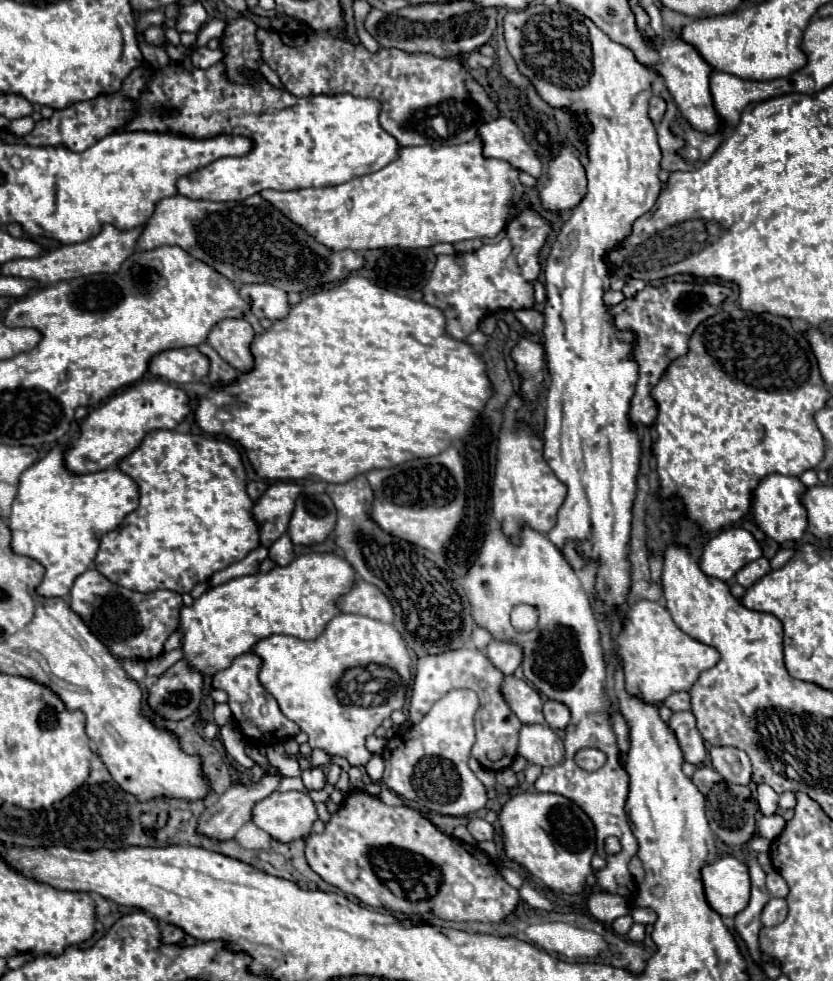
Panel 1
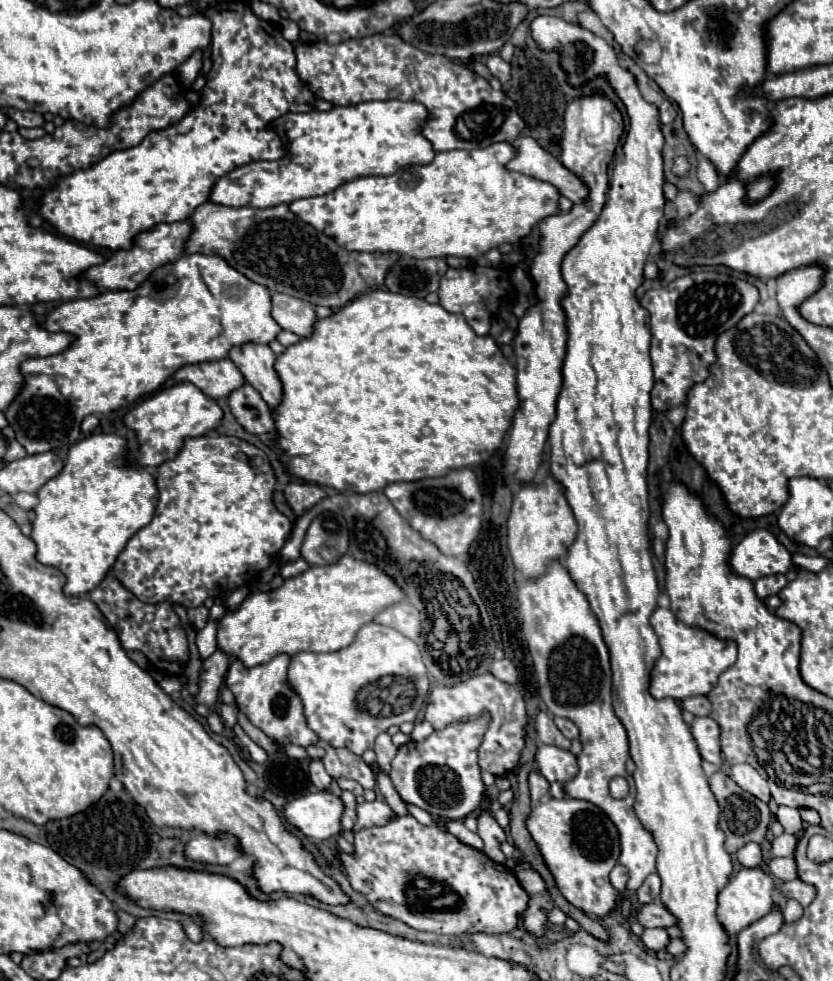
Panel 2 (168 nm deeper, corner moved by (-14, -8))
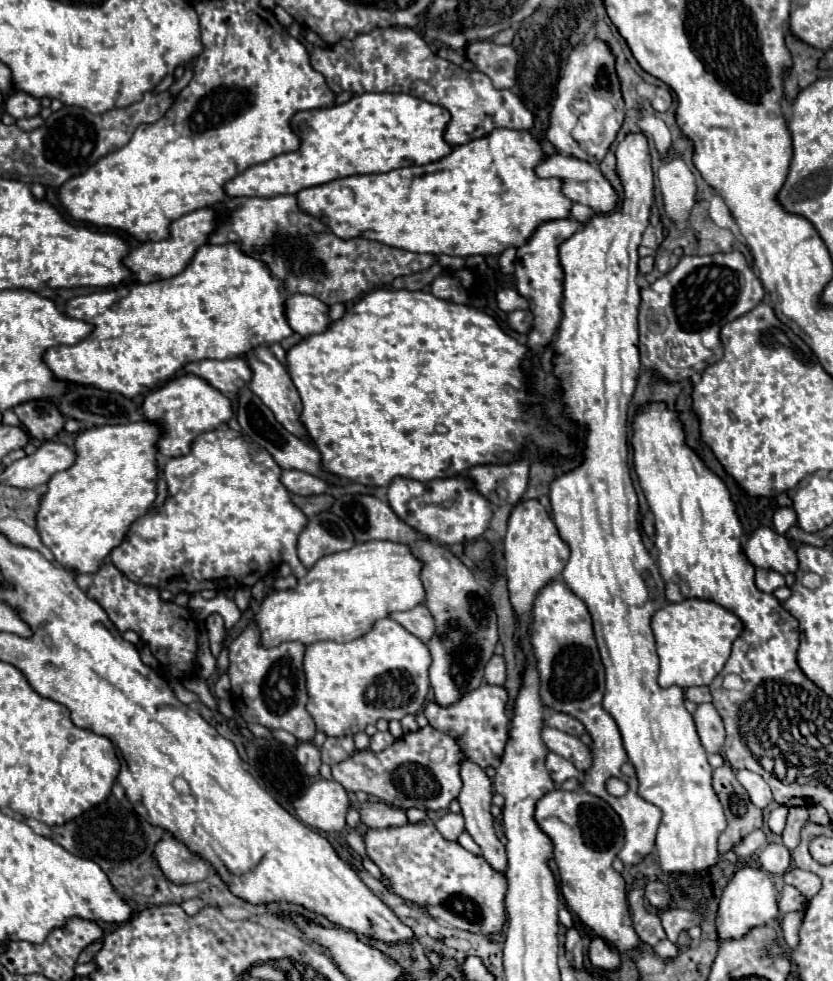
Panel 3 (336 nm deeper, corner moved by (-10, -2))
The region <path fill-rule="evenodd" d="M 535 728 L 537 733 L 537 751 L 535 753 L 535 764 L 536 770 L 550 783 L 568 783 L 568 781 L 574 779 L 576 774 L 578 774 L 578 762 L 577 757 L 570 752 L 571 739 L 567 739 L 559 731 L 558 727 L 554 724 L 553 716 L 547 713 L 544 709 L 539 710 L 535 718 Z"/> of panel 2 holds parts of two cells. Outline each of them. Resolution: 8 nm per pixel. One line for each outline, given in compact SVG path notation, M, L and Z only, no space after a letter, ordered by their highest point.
M544 709L539 710L536 714L535 728L539 744L554 745L560 747L560 749L570 751L571 739L567 739L567 737L562 735L561 731L554 724L553 716Z
M537 744L535 764L537 772L550 783L568 783L579 771L577 757L554 745Z

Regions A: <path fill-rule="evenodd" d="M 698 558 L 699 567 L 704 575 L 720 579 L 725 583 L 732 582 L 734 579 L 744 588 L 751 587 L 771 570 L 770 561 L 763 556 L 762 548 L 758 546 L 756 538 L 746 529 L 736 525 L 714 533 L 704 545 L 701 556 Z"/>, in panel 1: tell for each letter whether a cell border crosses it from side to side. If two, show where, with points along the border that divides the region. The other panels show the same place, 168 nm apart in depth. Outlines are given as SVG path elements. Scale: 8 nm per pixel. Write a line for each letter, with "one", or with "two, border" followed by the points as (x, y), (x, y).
A: two, border (762, 556), (760, 555), (754, 560), (750, 560), (734, 578)

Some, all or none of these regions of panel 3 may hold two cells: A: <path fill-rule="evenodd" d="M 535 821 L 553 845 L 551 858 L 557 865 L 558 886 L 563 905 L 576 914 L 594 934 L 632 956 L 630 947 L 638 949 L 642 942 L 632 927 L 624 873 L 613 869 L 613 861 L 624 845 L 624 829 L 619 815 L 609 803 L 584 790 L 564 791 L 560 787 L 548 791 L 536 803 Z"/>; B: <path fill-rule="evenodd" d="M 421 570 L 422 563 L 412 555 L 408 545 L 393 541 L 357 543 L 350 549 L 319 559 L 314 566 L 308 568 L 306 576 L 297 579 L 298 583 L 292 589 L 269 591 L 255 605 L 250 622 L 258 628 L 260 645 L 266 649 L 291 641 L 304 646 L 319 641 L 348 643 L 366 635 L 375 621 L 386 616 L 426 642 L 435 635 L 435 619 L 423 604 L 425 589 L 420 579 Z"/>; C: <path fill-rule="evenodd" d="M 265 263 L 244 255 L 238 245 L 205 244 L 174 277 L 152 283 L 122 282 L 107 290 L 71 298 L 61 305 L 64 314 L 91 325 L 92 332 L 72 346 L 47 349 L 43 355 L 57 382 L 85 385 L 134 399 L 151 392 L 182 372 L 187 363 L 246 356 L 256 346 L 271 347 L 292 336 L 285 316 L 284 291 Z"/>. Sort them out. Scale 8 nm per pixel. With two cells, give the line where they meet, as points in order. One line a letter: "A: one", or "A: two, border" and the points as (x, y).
A: one
B: two, border (422, 604), (419, 603), (408, 610), (392, 611), (386, 615)
C: one

